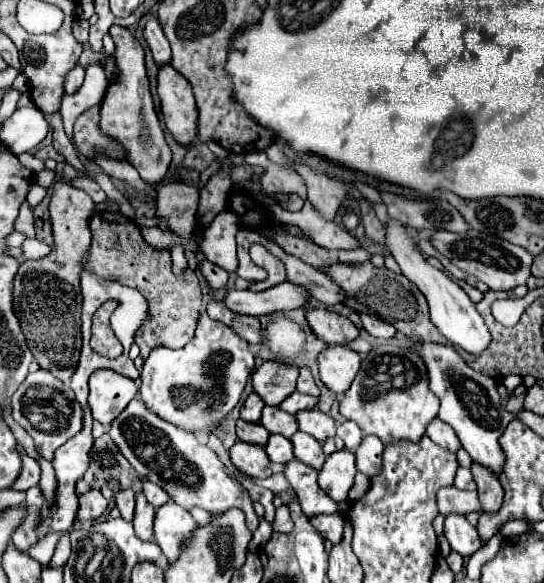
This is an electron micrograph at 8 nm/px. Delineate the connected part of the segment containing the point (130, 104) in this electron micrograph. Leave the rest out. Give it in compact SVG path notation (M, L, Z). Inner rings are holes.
M118 25L110 28L110 34L116 44L116 64L120 68L120 78L110 84L108 94L102 100L100 110L100 128L114 136L126 148L126 160L140 172L140 178L148 184L160 184L166 176L166 170L172 160L172 150L164 140L164 132L160 128L154 102L148 90L148 78L144 68L144 50L134 40L134 36Z

